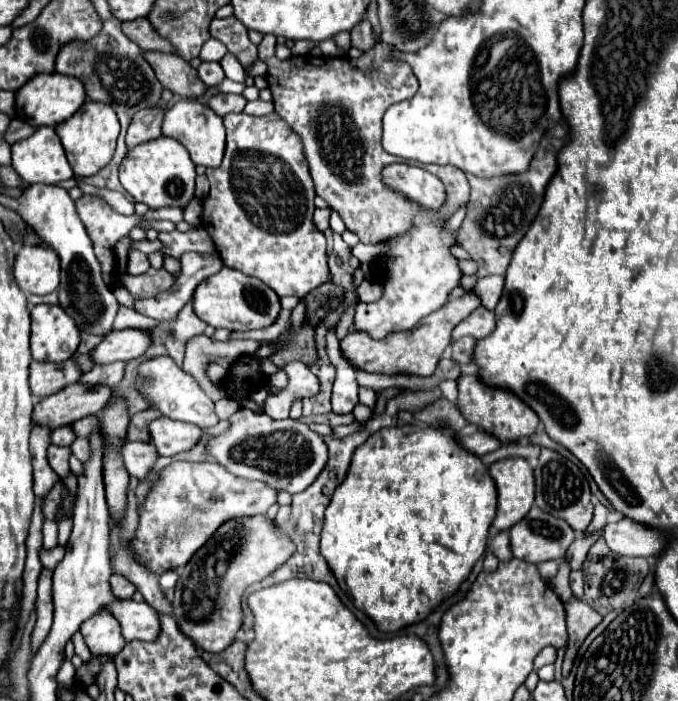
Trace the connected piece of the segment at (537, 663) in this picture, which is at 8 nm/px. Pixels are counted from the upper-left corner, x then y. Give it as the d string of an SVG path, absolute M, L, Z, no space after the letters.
M546 646L534 660L534 670L540 670L544 664L552 664L556 660L556 648Z

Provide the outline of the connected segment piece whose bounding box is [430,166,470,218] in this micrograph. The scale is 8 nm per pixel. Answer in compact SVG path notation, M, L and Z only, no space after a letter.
M430 166L430 168L434 168L432 174L436 174L446 186L448 206L444 206L444 214L448 214L448 218L450 218L462 204L468 202L470 186L468 186L466 174L462 170L458 170L456 166Z

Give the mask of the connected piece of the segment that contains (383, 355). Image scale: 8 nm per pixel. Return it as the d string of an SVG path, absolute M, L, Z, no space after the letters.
M466 294L462 298L450 300L444 304L440 310L432 312L428 318L420 320L412 330L406 332L396 332L390 334L388 338L374 342L366 334L360 334L356 330L350 330L344 340L340 340L340 350L342 356L358 370L368 370L368 372L378 372L378 374L414 374L414 376L430 376L440 360L440 354L448 348L452 330L456 328L458 322L468 318L472 310L480 306L478 296Z

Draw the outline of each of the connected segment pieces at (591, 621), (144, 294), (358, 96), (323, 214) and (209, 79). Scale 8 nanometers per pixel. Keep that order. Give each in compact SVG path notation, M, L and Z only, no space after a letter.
M570 598L566 602L566 632L568 632L568 646L566 646L566 654L564 654L564 666L562 666L562 674L568 676L572 662L576 658L578 648L582 646L582 642L586 640L586 636L602 622L602 616L596 614L586 602L578 600L578 598Z
M150 268L142 276L122 274L122 286L136 298L152 298L152 296L172 288L174 282L176 282L176 278L170 276L166 270L154 270L154 268Z
M266 34L262 44L258 46L258 58L266 62L268 72L268 88L274 100L274 112L302 138L304 158L310 168L310 176L314 182L314 190L326 204L340 212L348 230L352 230L362 244L378 244L392 234L400 234L400 230L408 230L408 222L412 222L412 206L400 198L400 194L392 194L392 190L384 190L380 182L380 170L384 164L398 162L396 156L384 152L380 144L380 122L384 112L404 98L412 98L416 94L416 76L404 62L390 62L388 54L392 46L380 42L372 50L364 52L360 58L326 58L326 56L296 56L296 62L282 62L274 54L276 38Z
M324 208L324 210L316 210L314 212L314 226L320 230L320 232L324 232L326 228L328 228L328 218L330 218L330 208Z
M202 62L198 68L198 78L206 86L218 86L224 80L224 70L220 70L218 62Z

